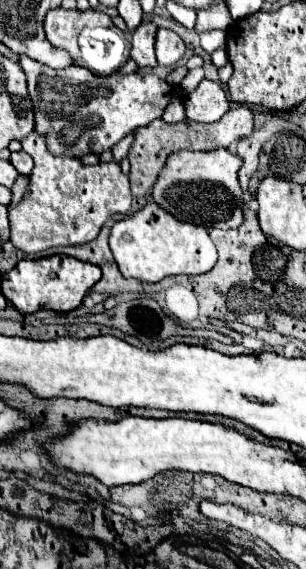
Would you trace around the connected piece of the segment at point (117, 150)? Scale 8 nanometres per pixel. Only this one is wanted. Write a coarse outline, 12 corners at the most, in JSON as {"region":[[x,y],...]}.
{"region":[[133,133],[125,135],[113,147],[113,159],[121,161],[127,155]]}

